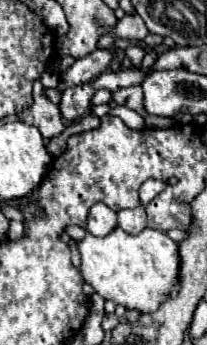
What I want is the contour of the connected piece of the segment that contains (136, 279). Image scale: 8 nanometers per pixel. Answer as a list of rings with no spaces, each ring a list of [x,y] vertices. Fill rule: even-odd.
[[[114,228],[104,238],[86,234],[78,250],[82,256],[82,278],[104,300],[138,312],[156,312],[162,302],[178,294],[178,244],[160,230],[144,228],[140,234],[132,236],[122,228]]]

